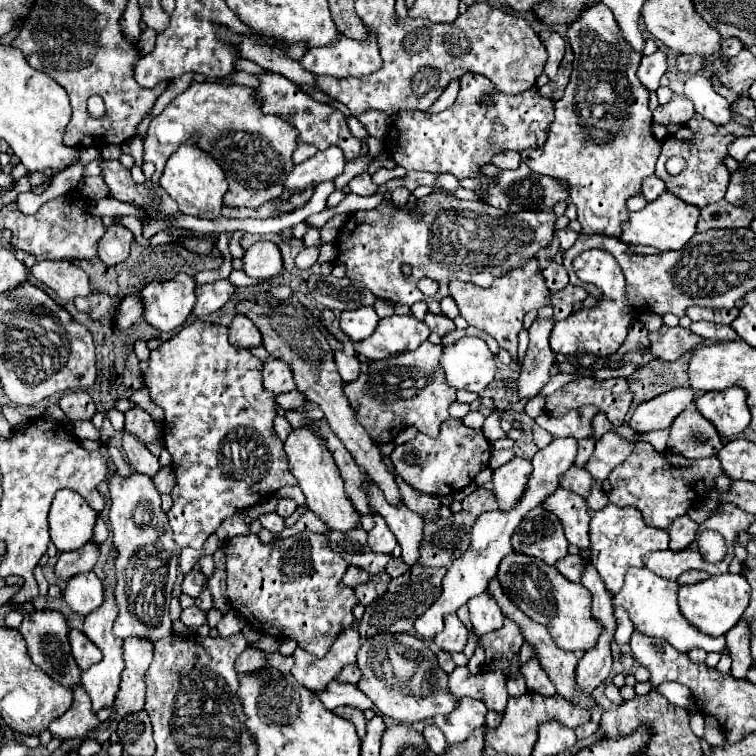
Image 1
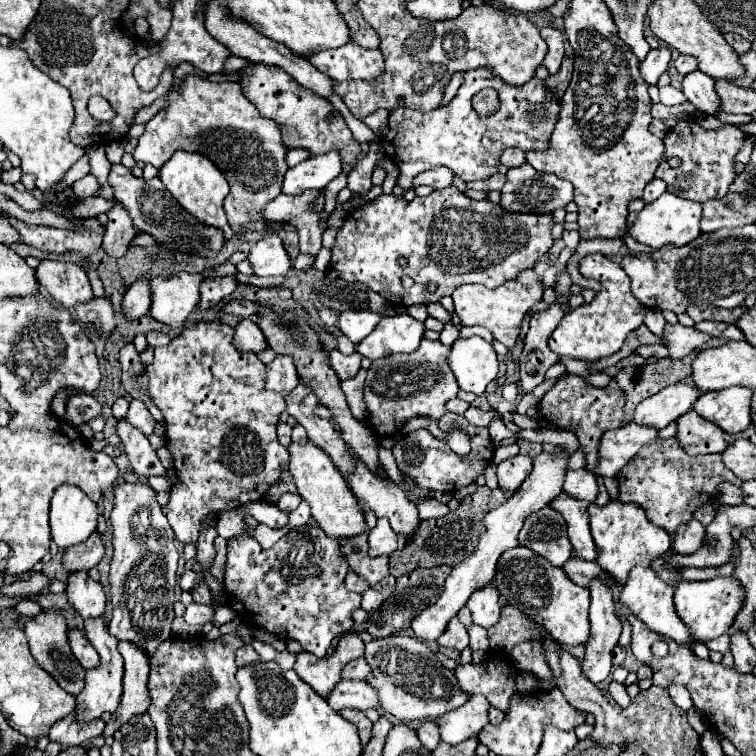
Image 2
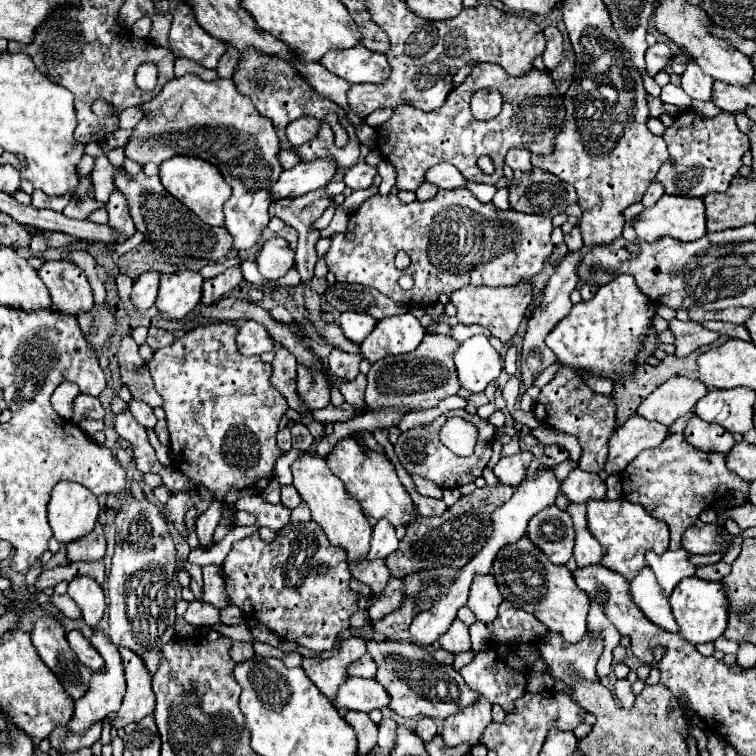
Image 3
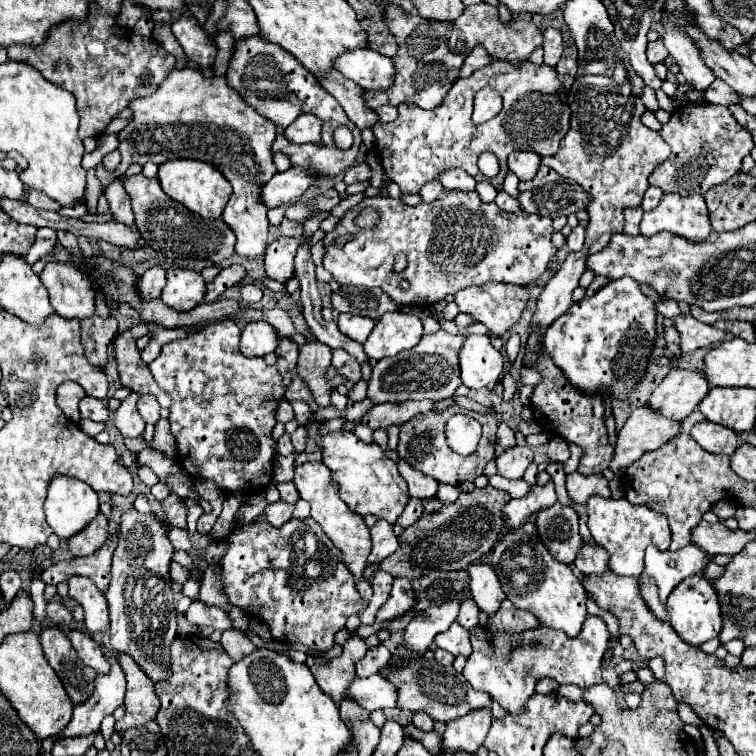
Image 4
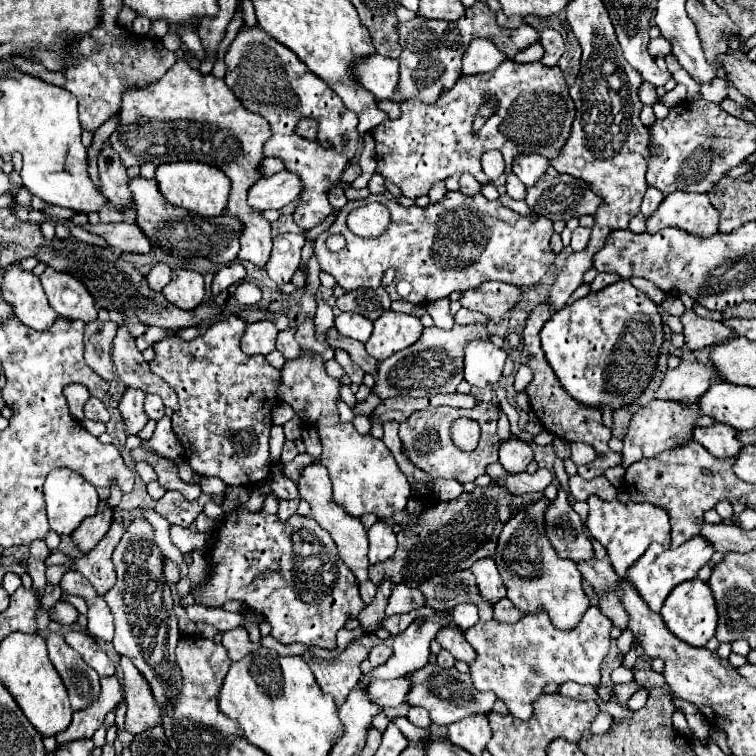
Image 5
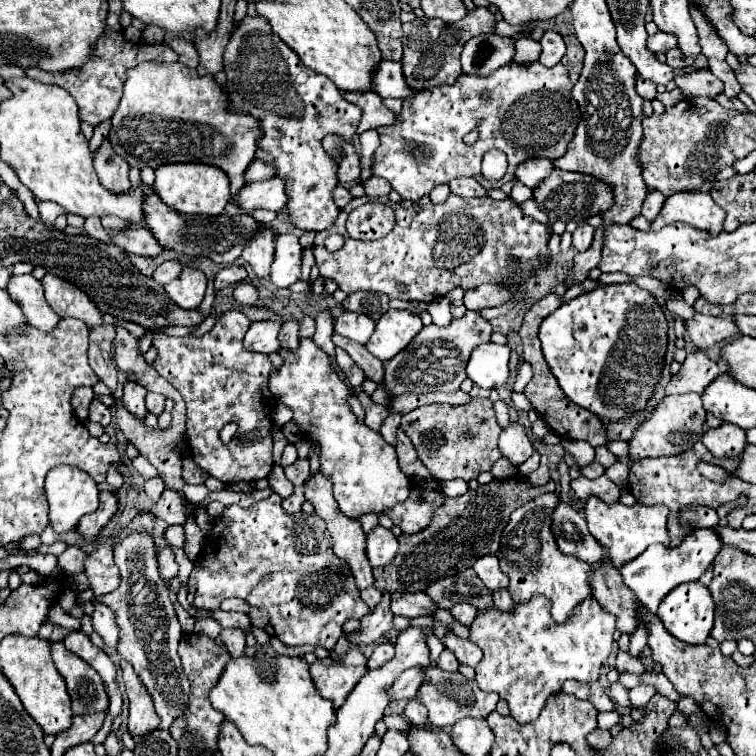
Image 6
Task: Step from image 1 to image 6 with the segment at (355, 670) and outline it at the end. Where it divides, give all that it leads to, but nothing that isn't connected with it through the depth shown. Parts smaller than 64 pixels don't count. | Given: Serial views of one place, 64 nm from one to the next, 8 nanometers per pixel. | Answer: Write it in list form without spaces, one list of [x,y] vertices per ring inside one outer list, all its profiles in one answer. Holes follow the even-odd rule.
[[[390,642],[378,644],[378,646],[374,648],[374,652],[372,652],[372,656],[368,658],[368,670],[386,664],[388,660],[392,660],[392,656],[394,656],[394,646],[392,646]]]

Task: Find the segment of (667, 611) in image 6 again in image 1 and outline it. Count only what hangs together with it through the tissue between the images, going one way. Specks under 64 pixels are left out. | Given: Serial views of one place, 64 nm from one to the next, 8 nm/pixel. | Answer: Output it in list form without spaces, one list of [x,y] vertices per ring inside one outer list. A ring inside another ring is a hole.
[[[728,572],[722,576],[710,576],[708,580],[692,586],[682,586],[678,598],[680,598],[680,610],[692,626],[696,626],[700,632],[708,636],[724,636],[742,618],[750,598],[750,586],[744,576]]]

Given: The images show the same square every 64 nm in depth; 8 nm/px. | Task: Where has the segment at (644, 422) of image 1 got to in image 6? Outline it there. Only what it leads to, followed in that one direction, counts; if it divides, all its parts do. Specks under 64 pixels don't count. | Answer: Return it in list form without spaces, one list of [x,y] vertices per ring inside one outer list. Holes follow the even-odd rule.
[[[696,350],[686,358],[680,372],[676,374],[678,380],[670,380],[666,386],[666,396],[670,394],[688,394],[696,392],[702,394],[706,386],[720,376],[720,368],[712,362],[702,350]]]

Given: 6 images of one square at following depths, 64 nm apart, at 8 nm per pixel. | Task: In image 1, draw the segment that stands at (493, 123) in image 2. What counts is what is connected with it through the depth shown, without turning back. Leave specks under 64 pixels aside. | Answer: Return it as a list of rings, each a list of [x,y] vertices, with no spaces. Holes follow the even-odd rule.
[[[464,74],[460,78],[460,92],[454,106],[444,112],[434,116],[424,112],[400,112],[384,140],[384,150],[408,172],[416,168],[432,168],[422,172],[450,172],[458,180],[476,178],[478,168],[488,164],[492,156],[502,150],[522,152],[542,146],[552,120],[554,102],[542,98],[538,88],[526,90],[520,96],[508,96],[496,92],[488,78],[480,74]],[[486,98],[492,100],[492,106],[482,106]]]

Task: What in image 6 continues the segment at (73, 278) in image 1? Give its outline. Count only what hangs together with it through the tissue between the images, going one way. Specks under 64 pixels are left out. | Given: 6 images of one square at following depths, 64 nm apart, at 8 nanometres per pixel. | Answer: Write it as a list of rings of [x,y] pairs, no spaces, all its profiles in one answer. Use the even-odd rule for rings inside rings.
[[[48,272],[42,278],[42,286],[48,304],[60,318],[78,318],[86,322],[88,328],[102,324],[100,310],[74,284],[68,284],[66,280],[60,280],[56,274]]]

